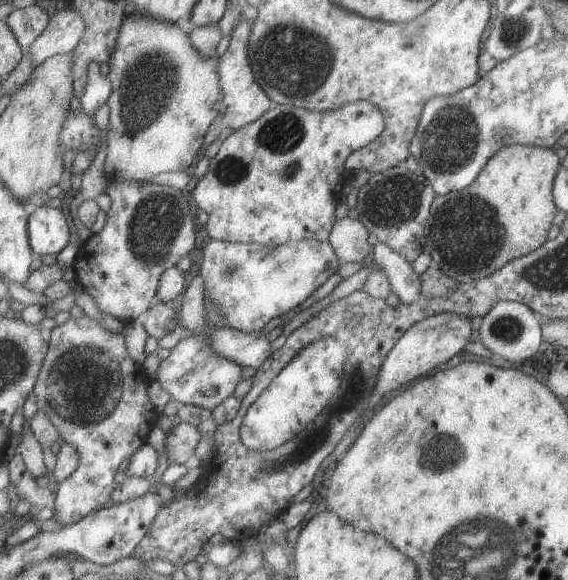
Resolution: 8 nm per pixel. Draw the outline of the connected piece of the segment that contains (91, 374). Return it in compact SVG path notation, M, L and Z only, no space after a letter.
M85 313L82 318L71 317L57 325L49 335L50 349L34 392L39 398L39 410L47 412L47 418L51 418L60 430L63 442L71 446L75 444L77 452L81 454L79 468L69 478L57 483L55 519L66 527L81 522L95 510L111 505L111 492L120 481L119 466L125 458L130 459L139 448L149 442L149 434L158 412L149 396L150 380L145 366L131 356L123 333L107 330L99 319L95 320Z

